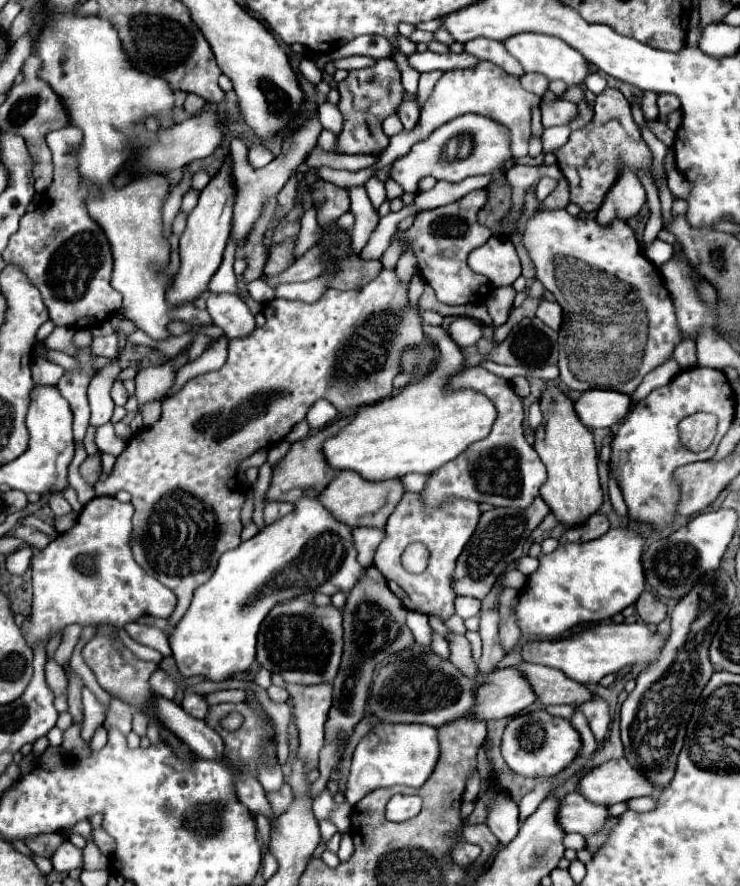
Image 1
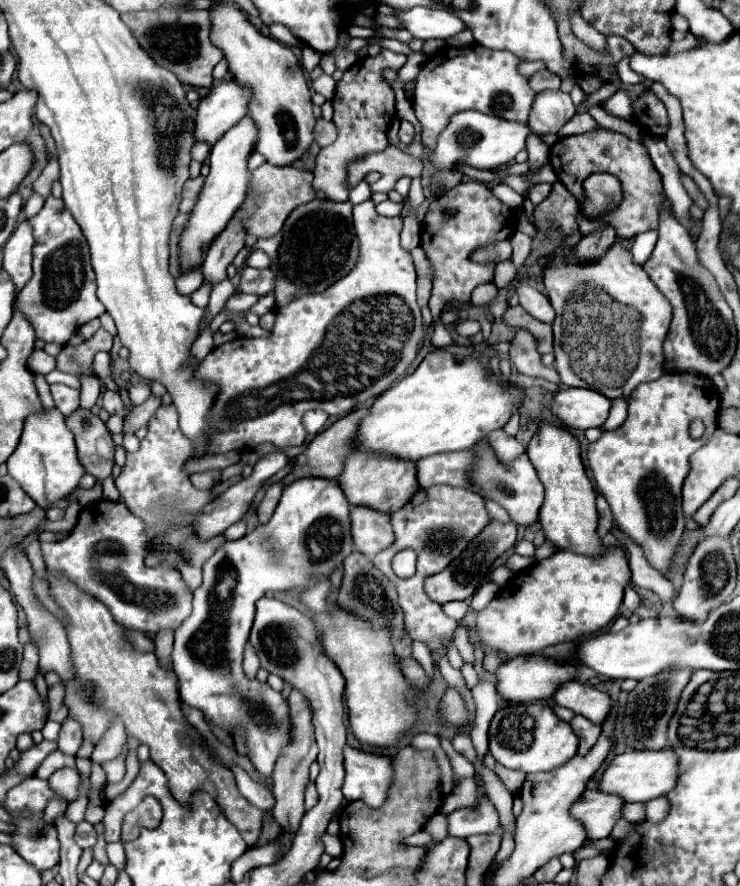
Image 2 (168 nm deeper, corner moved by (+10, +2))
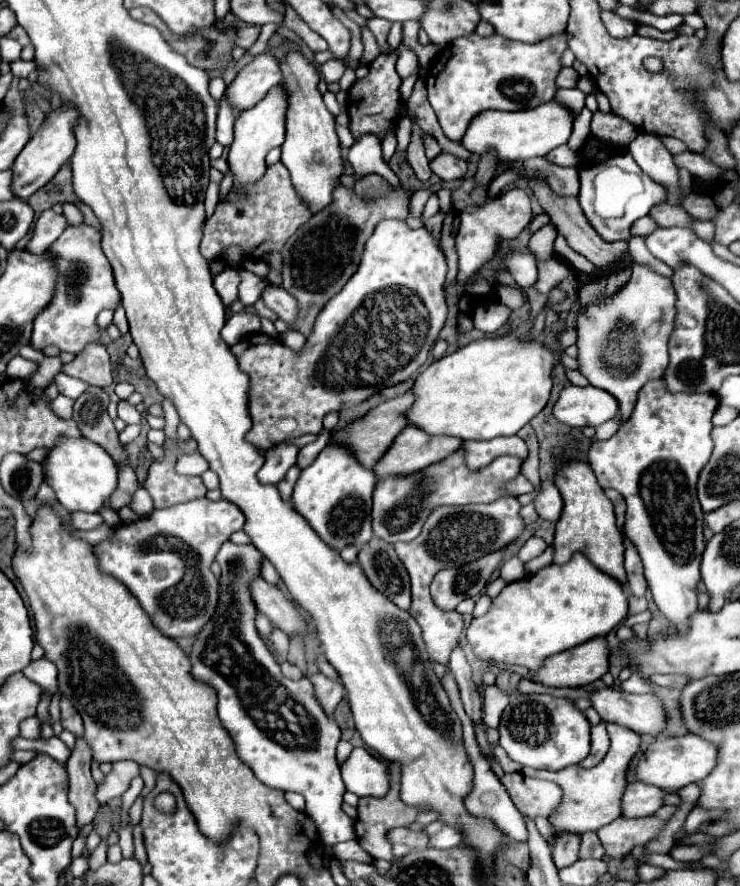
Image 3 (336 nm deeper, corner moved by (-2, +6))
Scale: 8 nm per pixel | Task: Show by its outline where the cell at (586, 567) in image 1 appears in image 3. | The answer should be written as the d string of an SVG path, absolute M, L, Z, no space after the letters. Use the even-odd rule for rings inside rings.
M576 553L566 565L548 565L532 577L508 583L500 591L500 595L494 597L490 609L482 617L472 619L472 623L466 629L466 639L478 659L486 663L520 665L534 673L544 665L544 659L568 651L576 645L582 645L594 637L608 635L614 627L618 627L626 619L626 615L628 615L626 585L616 583L616 579L596 569L584 555Z

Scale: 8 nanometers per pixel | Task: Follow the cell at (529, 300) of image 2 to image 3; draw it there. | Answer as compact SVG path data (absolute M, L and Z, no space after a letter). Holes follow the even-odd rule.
M508 253L504 257L504 265L518 283L518 287L528 289L536 283L538 267L536 267L536 257L530 253Z

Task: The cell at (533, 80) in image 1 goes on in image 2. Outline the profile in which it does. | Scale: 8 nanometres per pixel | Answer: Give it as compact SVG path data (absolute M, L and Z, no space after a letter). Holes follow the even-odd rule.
M542 69L542 71L538 71L538 73L534 73L534 75L528 77L528 85L536 93L546 91L546 89L558 89L560 87L560 77L552 75L548 69Z

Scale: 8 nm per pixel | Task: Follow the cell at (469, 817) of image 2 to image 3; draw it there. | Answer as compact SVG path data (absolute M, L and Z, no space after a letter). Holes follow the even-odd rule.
M440 821L426 825L422 831L428 835L430 847L434 847L434 849L452 849L462 843L460 831L456 831L456 827L448 827Z

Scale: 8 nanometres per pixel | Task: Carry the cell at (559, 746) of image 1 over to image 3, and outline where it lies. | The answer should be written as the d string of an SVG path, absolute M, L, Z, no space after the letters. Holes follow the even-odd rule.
M518 695L510 699L504 709L498 731L500 745L510 759L532 769L560 771L568 765L580 763L590 753L590 723L570 699L552 695Z

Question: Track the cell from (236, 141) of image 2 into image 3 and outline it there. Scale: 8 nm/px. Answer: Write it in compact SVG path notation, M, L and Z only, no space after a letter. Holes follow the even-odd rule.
M280 83L280 85L272 87L266 93L266 97L262 101L258 101L254 107L240 113L240 117L236 119L236 125L234 125L234 143L228 153L228 165L234 173L234 183L252 183L252 181L260 179L260 175L264 175L266 153L284 143L286 107L288 107L288 91Z

